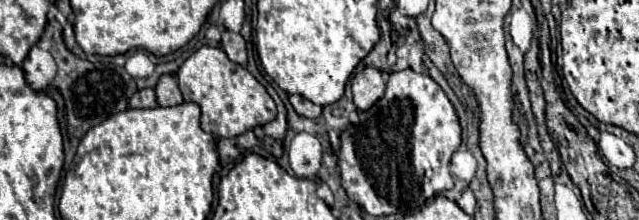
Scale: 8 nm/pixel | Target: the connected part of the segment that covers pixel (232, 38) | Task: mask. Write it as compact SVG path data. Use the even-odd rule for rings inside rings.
M224 31L220 43L222 43L222 49L230 61L234 61L238 65L246 65L246 43L240 33Z

